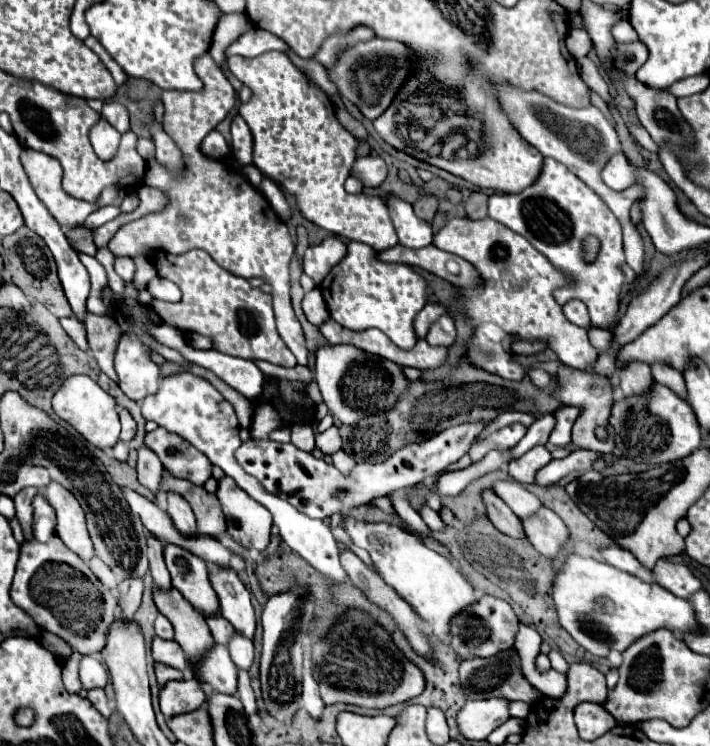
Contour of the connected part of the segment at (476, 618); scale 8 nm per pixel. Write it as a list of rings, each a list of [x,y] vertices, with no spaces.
[[[482,595],[474,605],[462,609],[450,621],[450,647],[462,661],[474,657],[492,657],[500,651],[512,649],[516,633],[518,633],[518,617],[514,609],[504,599],[498,599],[494,595]]]

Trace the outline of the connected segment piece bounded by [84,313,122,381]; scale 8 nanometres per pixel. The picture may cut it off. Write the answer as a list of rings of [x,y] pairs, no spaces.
[[[86,313],[84,319],[86,325],[86,337],[90,343],[90,349],[94,353],[94,359],[98,361],[98,367],[116,381],[114,371],[114,353],[120,341],[120,327],[116,325],[116,319],[110,315],[94,315]]]

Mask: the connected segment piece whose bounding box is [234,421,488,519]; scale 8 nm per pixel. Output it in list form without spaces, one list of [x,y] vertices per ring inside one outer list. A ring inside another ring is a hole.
[[[472,421],[472,423],[462,423],[456,427],[450,427],[432,439],[424,443],[414,443],[398,449],[394,455],[390,455],[384,463],[360,463],[356,465],[348,475],[340,473],[334,465],[326,463],[324,459],[316,459],[306,451],[300,451],[292,443],[276,443],[272,439],[248,439],[244,441],[234,457],[242,469],[256,477],[260,485],[276,495],[294,505],[300,513],[312,517],[312,519],[326,519],[336,513],[342,517],[352,515],[352,509],[358,509],[362,505],[370,505],[374,499],[390,495],[394,491],[414,487],[422,483],[426,477],[436,475],[444,471],[448,465],[456,463],[472,445],[472,441],[486,429],[488,421]]]

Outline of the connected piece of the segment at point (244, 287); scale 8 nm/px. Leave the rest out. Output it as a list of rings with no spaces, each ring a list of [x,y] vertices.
[[[192,249],[178,257],[164,251],[156,251],[156,269],[160,277],[170,279],[182,291],[180,303],[152,301],[152,308],[164,323],[182,331],[212,337],[214,347],[218,351],[234,357],[250,361],[262,359],[280,367],[296,367],[296,357],[276,331],[270,293],[262,291],[260,287],[252,287],[246,279],[228,273],[202,249]]]

